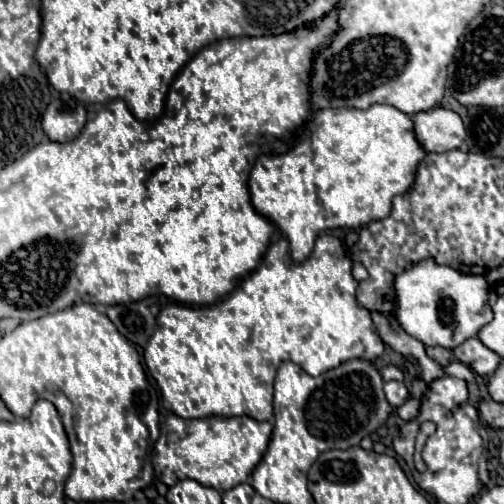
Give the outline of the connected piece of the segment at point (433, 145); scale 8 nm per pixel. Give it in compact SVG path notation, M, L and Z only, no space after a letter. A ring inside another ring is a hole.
M432 108L412 116L416 136L426 152L448 152L460 148L466 140L462 118L446 108Z

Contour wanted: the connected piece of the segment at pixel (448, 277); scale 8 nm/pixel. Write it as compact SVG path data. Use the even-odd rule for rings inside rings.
M432 258L414 264L396 276L396 310L394 316L406 334L420 340L424 346L456 348L468 338L474 338L484 324L492 320L488 302L488 282L484 276L460 274L450 266L438 266Z

